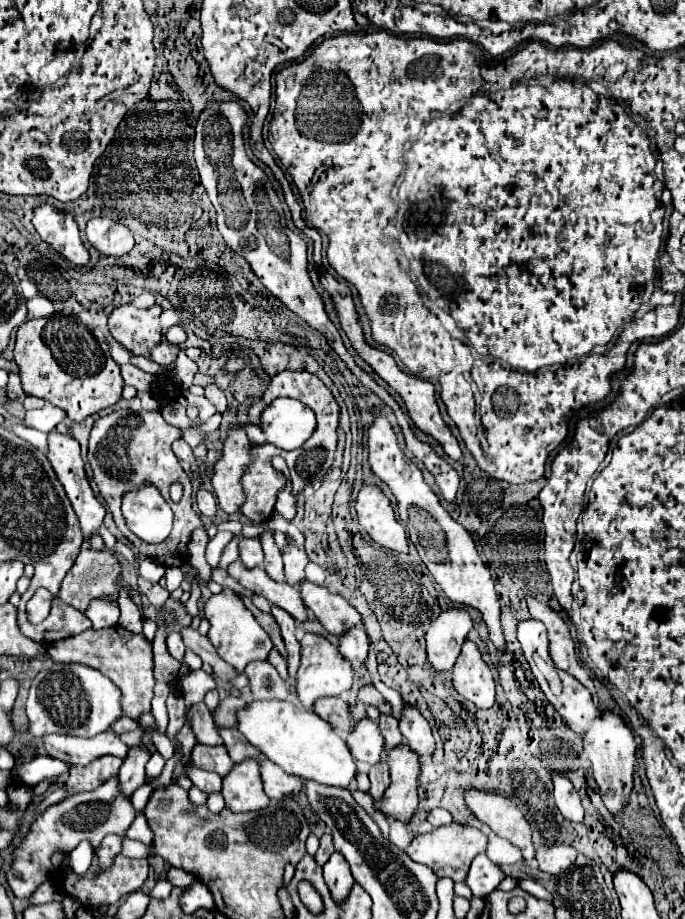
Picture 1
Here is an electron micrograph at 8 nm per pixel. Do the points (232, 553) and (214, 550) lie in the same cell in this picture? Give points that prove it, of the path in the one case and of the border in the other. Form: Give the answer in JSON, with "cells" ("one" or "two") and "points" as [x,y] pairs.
{"cells":"two","points":[[219,566],[224,549],[232,542],[232,539],[234,537]]}

